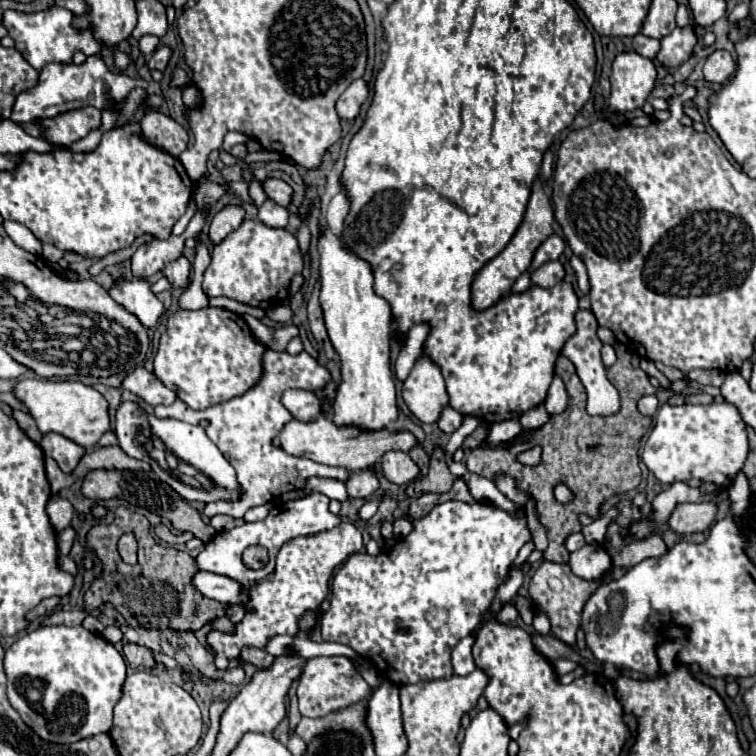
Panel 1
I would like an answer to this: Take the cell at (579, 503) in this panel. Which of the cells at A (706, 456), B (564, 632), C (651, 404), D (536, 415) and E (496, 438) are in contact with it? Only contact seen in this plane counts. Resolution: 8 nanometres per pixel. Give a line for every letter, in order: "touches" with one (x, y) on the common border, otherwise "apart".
A: touches (651, 427)
B: touches (556, 561)
C: touches (638, 408)
D: touches (541, 425)
E: touches (503, 443)

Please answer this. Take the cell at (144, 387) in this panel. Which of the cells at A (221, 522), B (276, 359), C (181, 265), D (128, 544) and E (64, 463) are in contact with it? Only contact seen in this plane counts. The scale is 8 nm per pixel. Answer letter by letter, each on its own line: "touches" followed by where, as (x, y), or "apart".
A: apart
B: touches (165, 404)
C: apart
D: apart
E: apart

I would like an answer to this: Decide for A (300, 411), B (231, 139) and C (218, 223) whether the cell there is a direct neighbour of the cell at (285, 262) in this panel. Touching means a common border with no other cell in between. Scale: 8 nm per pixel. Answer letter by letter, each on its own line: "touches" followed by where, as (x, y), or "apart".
A: apart
B: apart
C: touches (229, 233)

